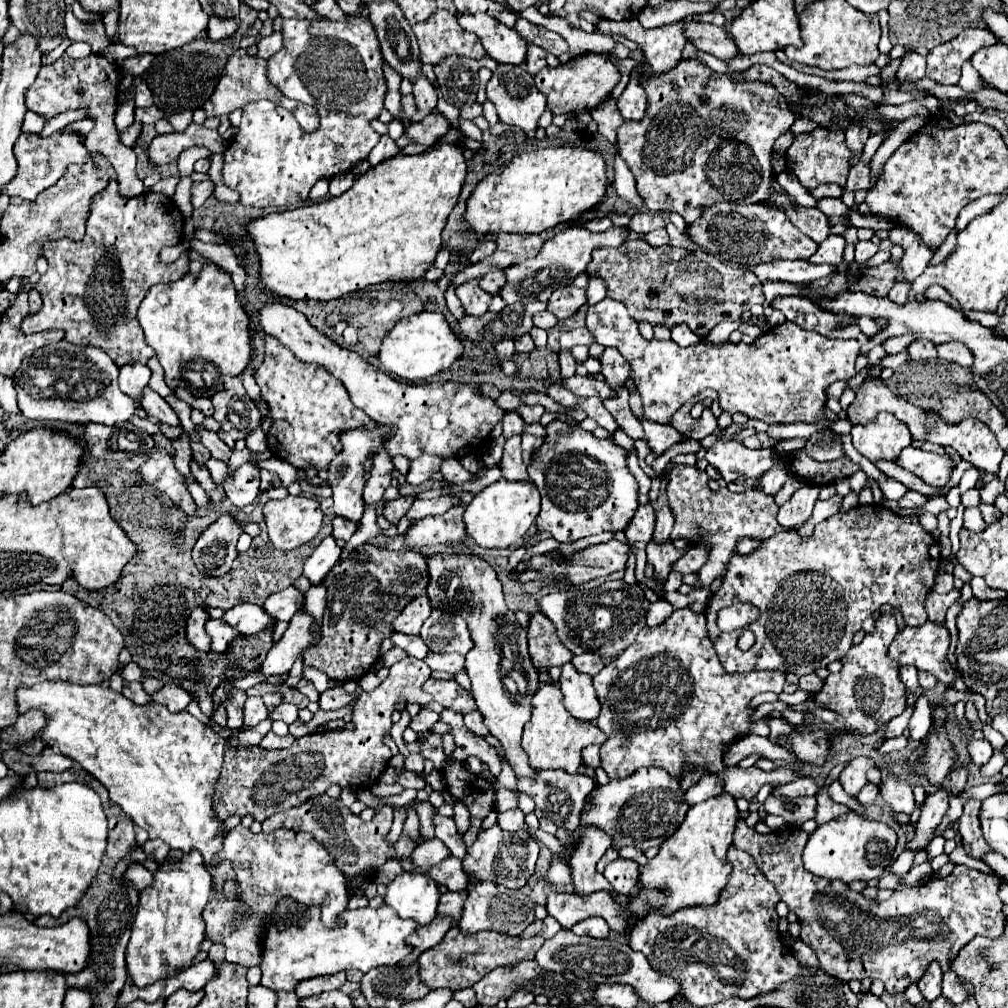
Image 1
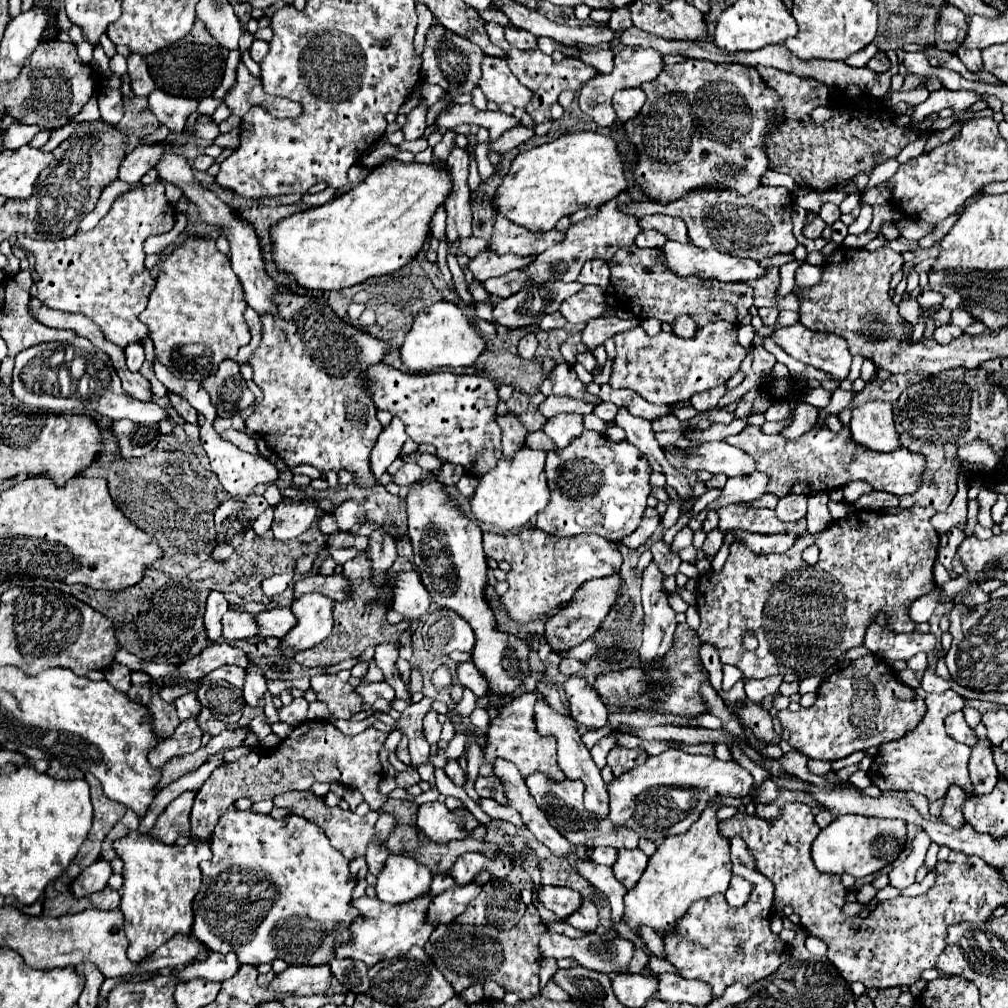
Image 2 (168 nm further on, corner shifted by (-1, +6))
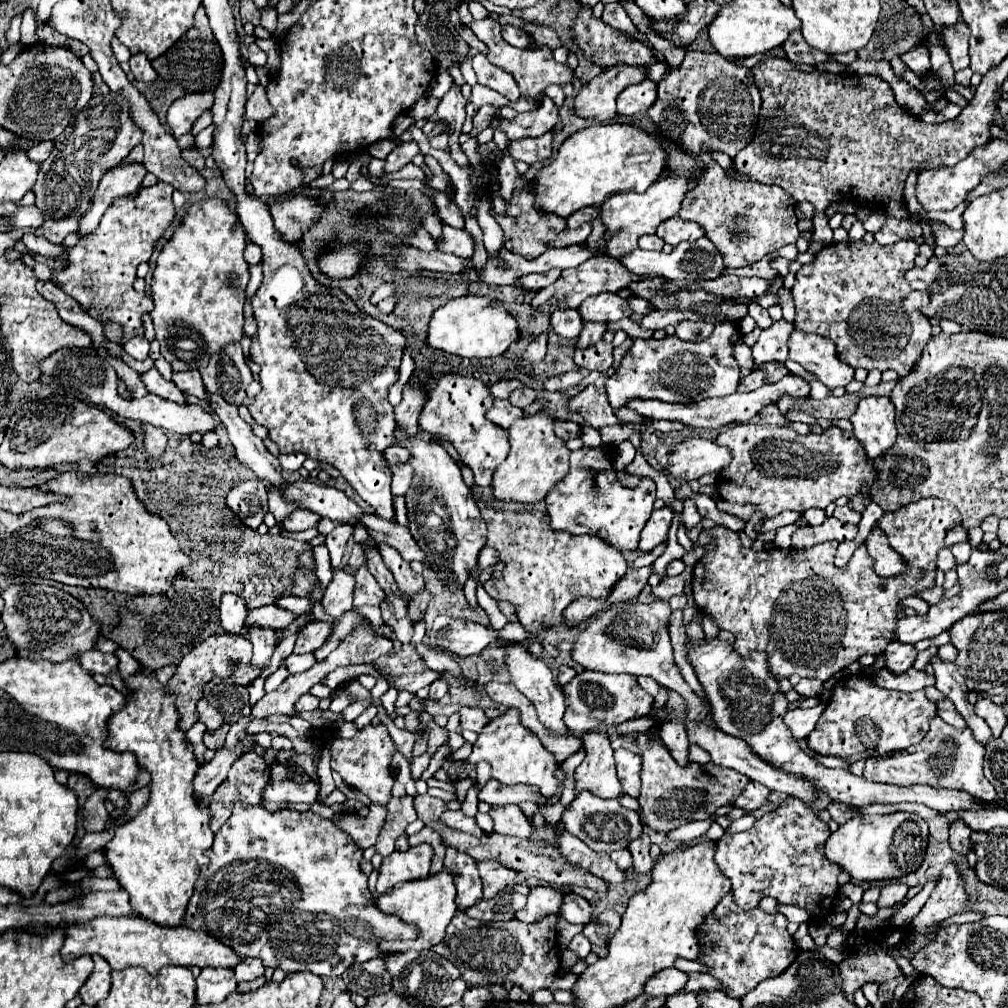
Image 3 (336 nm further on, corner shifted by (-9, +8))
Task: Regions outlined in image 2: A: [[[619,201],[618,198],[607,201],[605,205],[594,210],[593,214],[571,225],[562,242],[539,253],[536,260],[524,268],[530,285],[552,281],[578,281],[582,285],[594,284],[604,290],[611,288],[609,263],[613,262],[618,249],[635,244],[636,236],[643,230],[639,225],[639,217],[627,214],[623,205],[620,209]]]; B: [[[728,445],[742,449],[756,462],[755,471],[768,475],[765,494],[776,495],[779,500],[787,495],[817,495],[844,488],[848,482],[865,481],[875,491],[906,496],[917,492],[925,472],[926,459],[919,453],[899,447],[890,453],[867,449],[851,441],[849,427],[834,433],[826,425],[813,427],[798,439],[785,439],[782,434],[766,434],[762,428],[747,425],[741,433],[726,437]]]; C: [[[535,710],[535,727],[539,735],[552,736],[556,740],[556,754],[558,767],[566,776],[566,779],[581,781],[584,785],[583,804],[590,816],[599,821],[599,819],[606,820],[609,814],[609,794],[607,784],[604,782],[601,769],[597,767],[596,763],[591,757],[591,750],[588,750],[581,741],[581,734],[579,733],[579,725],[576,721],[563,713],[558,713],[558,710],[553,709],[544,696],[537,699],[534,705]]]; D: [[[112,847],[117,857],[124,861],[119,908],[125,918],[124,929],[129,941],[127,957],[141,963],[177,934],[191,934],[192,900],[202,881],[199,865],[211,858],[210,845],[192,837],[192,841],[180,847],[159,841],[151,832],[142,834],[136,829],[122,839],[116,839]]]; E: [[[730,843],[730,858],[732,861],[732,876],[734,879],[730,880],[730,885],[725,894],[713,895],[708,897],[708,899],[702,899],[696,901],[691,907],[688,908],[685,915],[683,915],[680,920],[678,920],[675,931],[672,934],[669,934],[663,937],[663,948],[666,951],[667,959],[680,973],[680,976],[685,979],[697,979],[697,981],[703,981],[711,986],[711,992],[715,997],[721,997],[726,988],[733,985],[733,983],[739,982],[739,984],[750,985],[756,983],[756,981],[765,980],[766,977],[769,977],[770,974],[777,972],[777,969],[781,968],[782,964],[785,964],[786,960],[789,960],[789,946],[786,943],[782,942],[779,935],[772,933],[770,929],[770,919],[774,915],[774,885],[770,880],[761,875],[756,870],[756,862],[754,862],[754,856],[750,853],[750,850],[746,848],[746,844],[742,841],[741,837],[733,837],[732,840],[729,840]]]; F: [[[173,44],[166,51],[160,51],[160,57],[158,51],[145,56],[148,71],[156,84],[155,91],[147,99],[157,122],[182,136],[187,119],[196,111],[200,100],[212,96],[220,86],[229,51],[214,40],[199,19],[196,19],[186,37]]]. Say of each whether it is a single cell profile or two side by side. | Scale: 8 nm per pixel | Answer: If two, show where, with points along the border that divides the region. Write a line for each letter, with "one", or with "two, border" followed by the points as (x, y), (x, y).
A: two, border (608, 263), (601, 259), (589, 259), (581, 267), (576, 278), (577, 280)
B: one
C: one
D: one
E: two, border (734, 877), (738, 875), (750, 883), (747, 901), (734, 907), (725, 900), (724, 894)
F: two, border (156, 88), (160, 88), (171, 95), (190, 97), (198, 102)

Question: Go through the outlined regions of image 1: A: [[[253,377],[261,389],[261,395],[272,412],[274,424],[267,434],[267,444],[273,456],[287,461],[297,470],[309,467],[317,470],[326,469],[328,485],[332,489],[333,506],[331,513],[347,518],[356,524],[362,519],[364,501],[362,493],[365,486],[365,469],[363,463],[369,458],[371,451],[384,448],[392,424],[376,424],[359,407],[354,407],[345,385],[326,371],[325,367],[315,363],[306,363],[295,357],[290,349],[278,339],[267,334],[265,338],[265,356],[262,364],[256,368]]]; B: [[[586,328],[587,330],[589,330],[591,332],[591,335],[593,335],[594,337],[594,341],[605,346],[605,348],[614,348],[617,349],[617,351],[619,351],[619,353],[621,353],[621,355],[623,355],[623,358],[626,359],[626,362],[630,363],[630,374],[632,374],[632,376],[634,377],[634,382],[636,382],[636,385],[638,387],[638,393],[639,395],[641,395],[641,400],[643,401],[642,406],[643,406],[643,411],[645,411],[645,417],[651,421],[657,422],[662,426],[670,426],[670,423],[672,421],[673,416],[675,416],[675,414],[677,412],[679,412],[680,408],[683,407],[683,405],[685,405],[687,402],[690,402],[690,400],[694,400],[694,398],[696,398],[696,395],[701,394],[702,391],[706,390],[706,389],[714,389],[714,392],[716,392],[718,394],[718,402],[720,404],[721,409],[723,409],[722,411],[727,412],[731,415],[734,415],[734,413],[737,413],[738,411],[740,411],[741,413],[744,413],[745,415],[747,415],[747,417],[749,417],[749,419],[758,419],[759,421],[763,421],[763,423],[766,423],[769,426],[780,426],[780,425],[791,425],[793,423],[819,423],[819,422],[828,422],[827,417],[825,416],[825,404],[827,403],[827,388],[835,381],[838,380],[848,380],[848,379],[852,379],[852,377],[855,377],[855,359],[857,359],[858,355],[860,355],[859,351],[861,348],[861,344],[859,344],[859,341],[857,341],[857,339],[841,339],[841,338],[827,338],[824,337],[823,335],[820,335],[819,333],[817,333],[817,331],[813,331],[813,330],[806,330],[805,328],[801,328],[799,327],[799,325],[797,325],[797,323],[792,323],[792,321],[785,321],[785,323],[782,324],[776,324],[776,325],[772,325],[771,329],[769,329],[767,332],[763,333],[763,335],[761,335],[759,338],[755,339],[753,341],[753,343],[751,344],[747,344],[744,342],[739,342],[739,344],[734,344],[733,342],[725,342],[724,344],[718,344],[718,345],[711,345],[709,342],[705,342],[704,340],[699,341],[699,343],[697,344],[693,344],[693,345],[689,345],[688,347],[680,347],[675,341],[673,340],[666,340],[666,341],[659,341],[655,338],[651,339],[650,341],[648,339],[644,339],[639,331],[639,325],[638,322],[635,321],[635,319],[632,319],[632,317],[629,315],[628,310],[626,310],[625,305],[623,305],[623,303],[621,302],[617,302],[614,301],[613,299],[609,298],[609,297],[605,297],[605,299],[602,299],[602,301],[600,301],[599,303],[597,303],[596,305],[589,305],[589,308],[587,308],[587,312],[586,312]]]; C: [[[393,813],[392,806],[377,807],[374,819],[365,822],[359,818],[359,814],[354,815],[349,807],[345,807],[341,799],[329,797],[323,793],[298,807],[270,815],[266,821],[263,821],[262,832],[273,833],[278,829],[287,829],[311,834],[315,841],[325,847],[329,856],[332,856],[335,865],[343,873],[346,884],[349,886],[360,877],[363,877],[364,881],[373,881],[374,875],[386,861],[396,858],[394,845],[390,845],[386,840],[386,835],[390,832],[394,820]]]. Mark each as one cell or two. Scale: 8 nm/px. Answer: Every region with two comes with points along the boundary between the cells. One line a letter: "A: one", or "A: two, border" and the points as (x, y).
A: two, border (376, 424), (371, 429), (361, 425), (343, 430), (338, 435), (340, 450), (326, 468)
B: one
C: one

